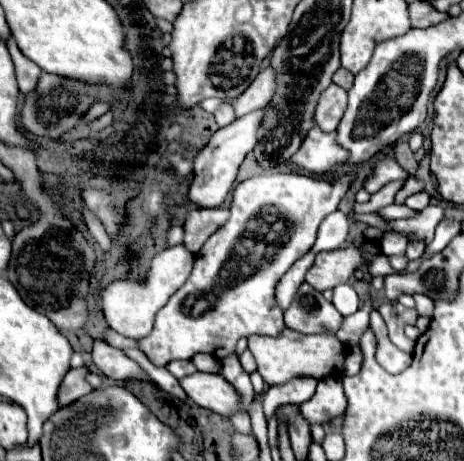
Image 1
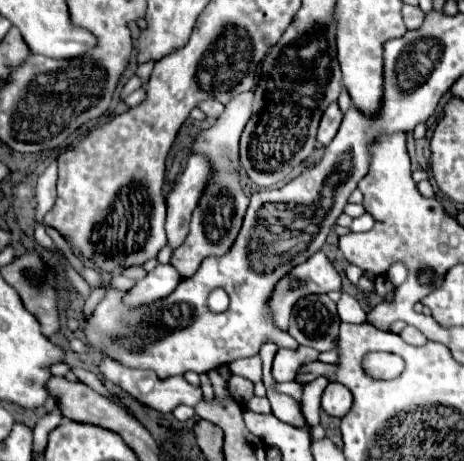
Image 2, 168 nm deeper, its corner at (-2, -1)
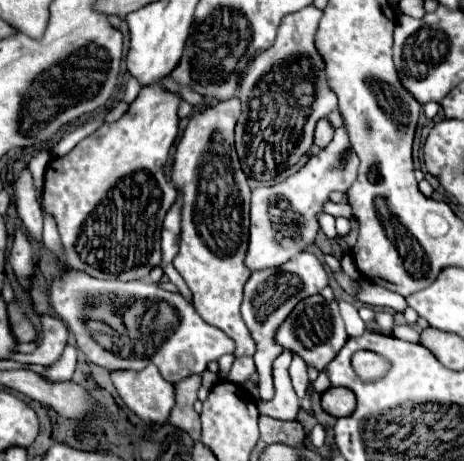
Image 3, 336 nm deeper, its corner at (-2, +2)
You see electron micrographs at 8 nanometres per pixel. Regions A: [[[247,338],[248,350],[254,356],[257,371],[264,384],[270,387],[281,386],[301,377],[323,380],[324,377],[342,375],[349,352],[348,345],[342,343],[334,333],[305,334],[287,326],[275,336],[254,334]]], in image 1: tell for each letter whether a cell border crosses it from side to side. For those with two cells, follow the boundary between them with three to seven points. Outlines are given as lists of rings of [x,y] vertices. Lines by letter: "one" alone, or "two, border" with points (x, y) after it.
A: one

